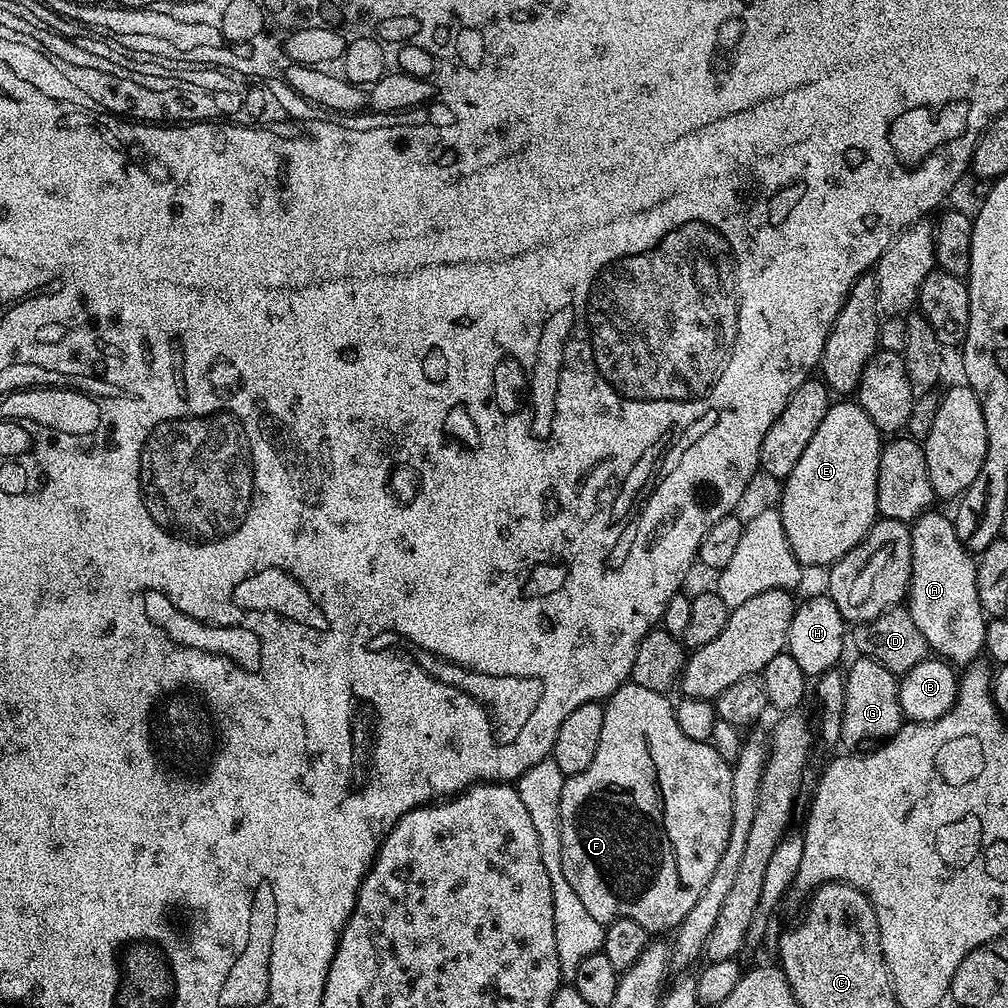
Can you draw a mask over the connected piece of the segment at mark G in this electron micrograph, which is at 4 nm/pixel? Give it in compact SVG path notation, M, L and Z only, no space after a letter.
M857 655L856 661L844 672L844 705L842 706L842 730L839 743L845 744L845 749L856 750L859 744L871 745L873 742L883 742L889 739L906 722L902 706L898 702L898 690L900 682L897 673L886 670L882 662L874 662L874 658Z

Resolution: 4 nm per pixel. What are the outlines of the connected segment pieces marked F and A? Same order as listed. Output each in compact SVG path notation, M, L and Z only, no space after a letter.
M625 682L604 704L602 718L602 738L598 741L598 751L594 753L594 762L582 770L582 774L574 774L565 779L562 786L562 802L560 803L560 837L562 838L562 870L570 887L576 891L579 900L586 905L587 912L598 918L602 925L610 925L615 920L630 918L630 922L638 922L649 934L671 933L680 925L682 918L690 914L694 902L706 890L714 869L718 867L718 858L722 858L722 850L726 850L726 842L730 838L730 782L732 781L732 764L714 750L711 743L694 742L694 738L686 738L676 721L676 709L673 701L662 692L646 690L646 686L638 686Z
M936 511L924 512L910 524L912 565L906 607L937 657L967 666L981 659L986 638L986 614L978 602L976 560L958 538L953 517Z

